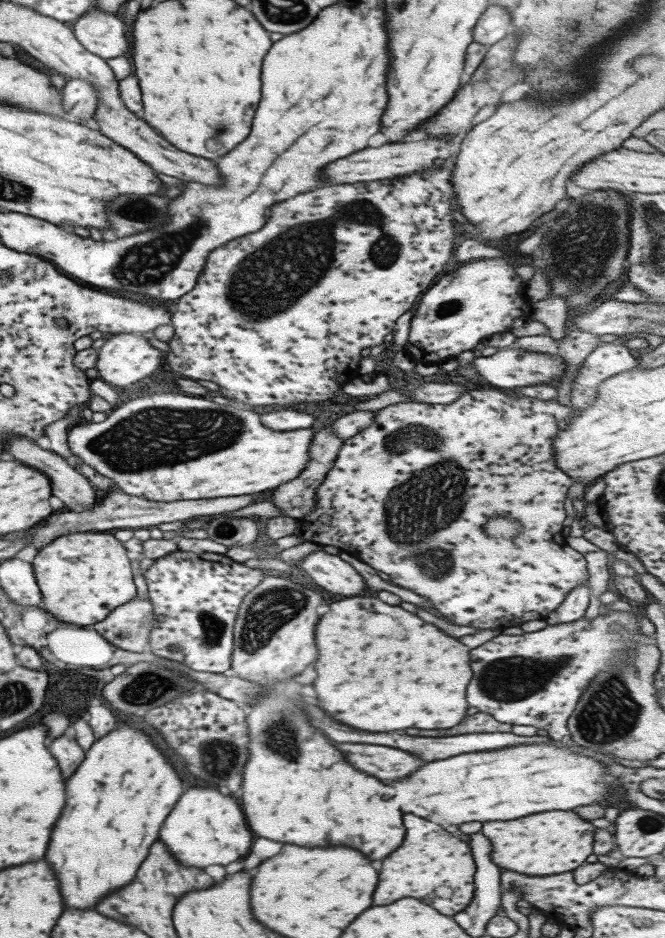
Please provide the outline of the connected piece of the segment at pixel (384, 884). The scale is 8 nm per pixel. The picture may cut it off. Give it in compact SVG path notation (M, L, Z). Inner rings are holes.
M403 814L403 826L405 826L403 844L393 854L389 854L381 864L379 882L373 892L373 904L383 906L383 904L391 904L393 900L409 896L409 898L423 898L427 904L431 904L431 908L451 918L461 913L461 910L465 910L473 900L474 892L475 866L471 860L469 846L459 838L451 836L449 832L445 832L441 826L411 814ZM403 852L411 856L399 858L399 854ZM439 892L443 896L437 896ZM437 898L443 900L443 904L433 904L433 900Z

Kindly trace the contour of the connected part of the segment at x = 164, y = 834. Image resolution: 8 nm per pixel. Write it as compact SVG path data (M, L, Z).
M193 786L181 794L181 798L175 802L175 808L163 822L159 838L181 864L195 868L209 864L227 866L229 862L235 862L239 856L243 856L251 846L251 832L245 826L239 804L215 788L201 786Z

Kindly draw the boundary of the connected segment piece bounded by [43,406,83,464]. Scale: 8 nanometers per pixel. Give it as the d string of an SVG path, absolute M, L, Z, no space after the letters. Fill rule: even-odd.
M73 406L61 420L55 420L51 422L49 426L43 428L43 435L45 435L46 447L57 453L57 456L61 456L63 460L66 460L73 464L71 451L67 446L67 434L71 426L75 426L80 421L80 410L82 406Z

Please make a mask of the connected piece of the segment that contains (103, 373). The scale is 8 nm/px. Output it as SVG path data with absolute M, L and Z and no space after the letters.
M123 333L107 339L98 348L97 356L94 368L99 372L98 378L117 391L135 384L141 378L149 376L157 367L160 367L163 353L151 346L141 333Z

